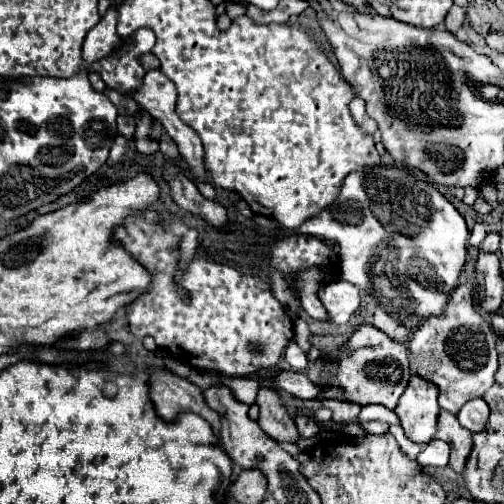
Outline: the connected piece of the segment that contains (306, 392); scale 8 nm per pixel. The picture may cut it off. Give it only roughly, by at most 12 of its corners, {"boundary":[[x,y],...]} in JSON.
{"boundary":[[282,372],[272,384],[300,400],[322,394],[318,384],[298,372]]}

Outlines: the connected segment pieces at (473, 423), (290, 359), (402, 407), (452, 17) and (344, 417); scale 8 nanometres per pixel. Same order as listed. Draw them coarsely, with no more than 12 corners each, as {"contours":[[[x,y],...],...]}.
{"contours":[[[482,398],[466,402],[458,420],[466,430],[482,432],[488,404]],[[288,344],[284,358],[298,372],[308,364],[298,344]],[[414,374],[394,412],[406,438],[436,438],[438,388]],[[454,4],[444,20],[444,28],[454,32],[464,24],[464,8]],[[322,400],[334,412],[334,422],[346,424],[358,418],[360,406],[340,400]]]}

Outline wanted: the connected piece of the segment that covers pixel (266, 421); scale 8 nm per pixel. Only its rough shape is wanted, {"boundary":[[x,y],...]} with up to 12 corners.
{"boundary":[[260,388],[260,428],[278,442],[298,438],[294,420],[272,388]]}

